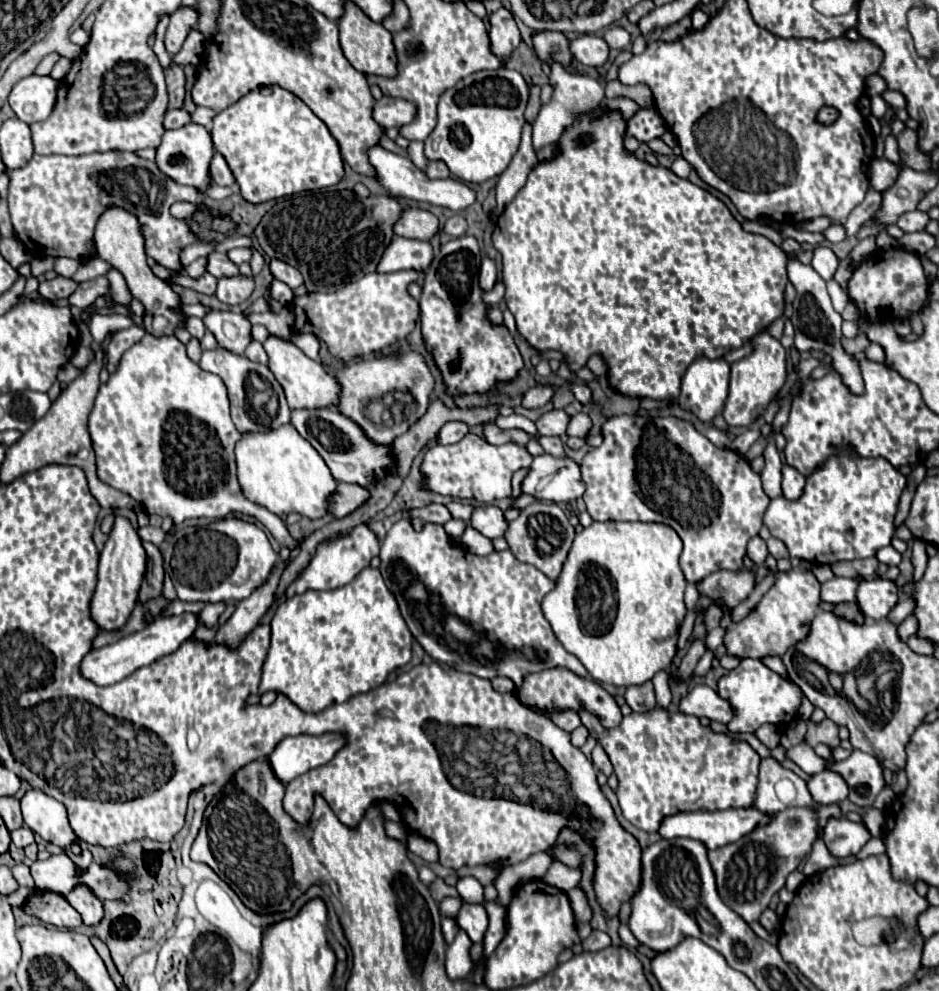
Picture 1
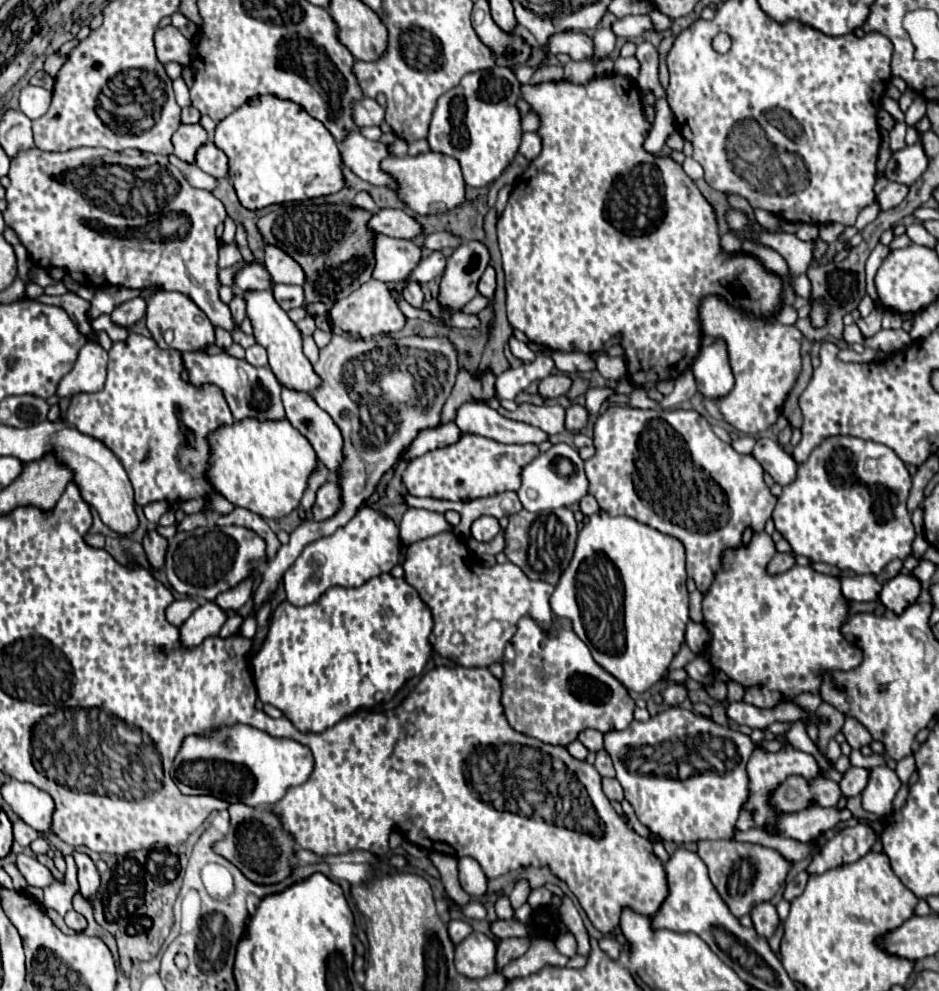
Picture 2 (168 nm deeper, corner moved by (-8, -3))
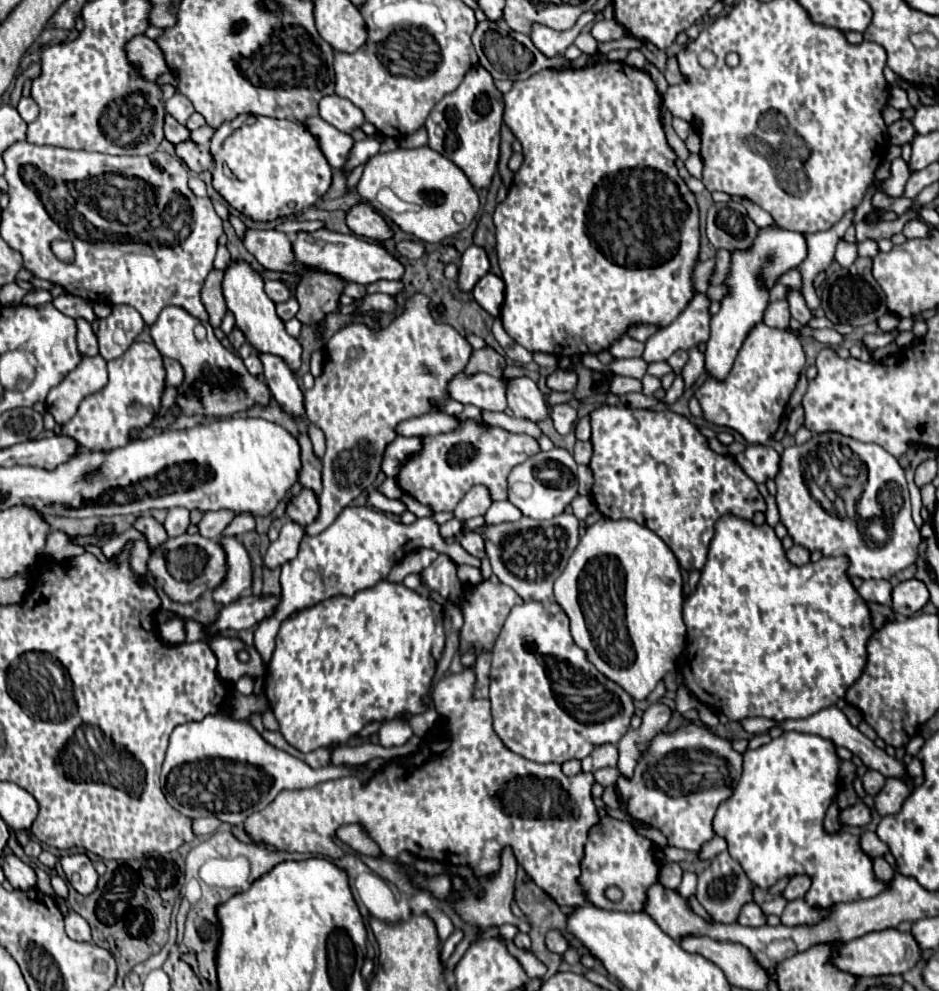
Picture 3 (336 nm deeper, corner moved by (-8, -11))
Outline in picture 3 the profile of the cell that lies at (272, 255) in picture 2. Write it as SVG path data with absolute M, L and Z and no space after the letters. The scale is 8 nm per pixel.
M247 227L243 245L265 269L295 273L295 267L291 267L291 241L285 233L275 229L265 231Z

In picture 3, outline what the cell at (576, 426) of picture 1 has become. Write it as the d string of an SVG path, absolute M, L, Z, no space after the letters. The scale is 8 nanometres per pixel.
M567 403L553 405L553 407L551 407L551 419L553 419L553 423L555 423L555 429L557 429L561 435L565 435L565 433L569 433L569 431L573 429L573 423L575 423L575 419L577 419L577 411L575 411L571 405L567 405Z

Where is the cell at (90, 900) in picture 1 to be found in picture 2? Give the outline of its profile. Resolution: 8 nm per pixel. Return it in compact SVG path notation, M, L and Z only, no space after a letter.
M73 853L75 857L75 863L79 867L79 885L81 885L81 895L83 899L91 901L99 889L99 873L97 873L97 867L95 863L89 859L89 855L85 853Z

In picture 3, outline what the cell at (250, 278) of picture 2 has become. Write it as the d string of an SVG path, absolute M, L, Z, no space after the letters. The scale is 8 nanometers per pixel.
M265 281L265 291L273 303L283 303L291 299L291 291L283 281Z

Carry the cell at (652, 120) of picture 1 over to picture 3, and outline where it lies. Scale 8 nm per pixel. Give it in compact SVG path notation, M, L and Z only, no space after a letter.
M691 155L691 157L685 161L685 167L687 167L687 171L689 171L693 177L701 179L701 173L703 173L703 161L701 161L699 155Z

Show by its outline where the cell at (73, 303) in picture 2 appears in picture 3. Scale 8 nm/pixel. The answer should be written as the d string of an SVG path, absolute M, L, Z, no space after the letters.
M77 319L77 343L83 357L97 355L97 337L85 319Z

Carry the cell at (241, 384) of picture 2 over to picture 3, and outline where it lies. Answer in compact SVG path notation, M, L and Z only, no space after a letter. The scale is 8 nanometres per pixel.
M163 357L163 365L165 365L165 385L177 387L183 381L183 369L179 367L179 363L175 363L173 359L167 359L167 357Z

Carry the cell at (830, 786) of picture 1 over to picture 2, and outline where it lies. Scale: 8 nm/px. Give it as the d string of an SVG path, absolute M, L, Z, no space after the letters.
M851 767L847 773L843 773L843 779L839 781L841 795L847 799L859 795L863 791L863 787L867 785L867 775L869 775L869 771L861 769L861 767Z

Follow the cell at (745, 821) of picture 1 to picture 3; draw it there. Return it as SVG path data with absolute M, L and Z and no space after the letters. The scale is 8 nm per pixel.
M859 801L857 805L853 805L853 807L849 807L849 809L845 809L845 811L841 811L841 823L843 825L857 825L857 827L865 827L869 821L871 821L871 809L863 803L863 801Z

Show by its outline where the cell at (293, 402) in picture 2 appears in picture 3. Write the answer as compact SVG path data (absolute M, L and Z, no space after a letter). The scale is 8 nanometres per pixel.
M259 353L259 359L265 367L265 381L275 395L275 401L291 415L303 415L303 395L301 389L297 387L297 379L287 367L287 363L271 353Z

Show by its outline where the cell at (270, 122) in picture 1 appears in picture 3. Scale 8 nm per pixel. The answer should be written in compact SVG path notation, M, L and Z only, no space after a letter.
M239 115L213 133L211 155L215 163L215 191L233 209L255 221L273 221L301 213L317 203L331 185L331 167L319 151L319 143L297 121Z

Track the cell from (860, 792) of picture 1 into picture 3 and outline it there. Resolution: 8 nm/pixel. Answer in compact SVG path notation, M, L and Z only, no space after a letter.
M887 779L883 791L875 797L877 811L881 815L893 815L893 813L897 813L903 807L903 803L905 803L905 799L909 795L911 795L911 789L903 781Z

